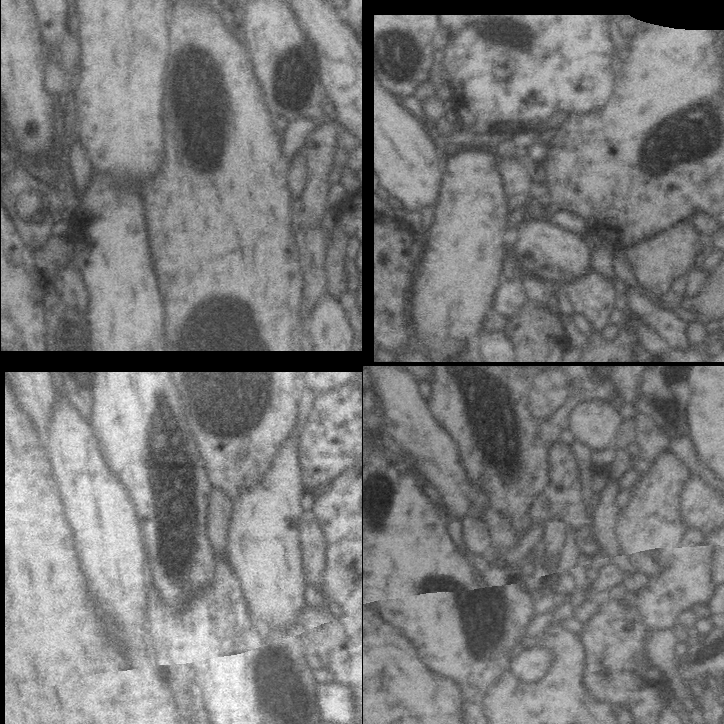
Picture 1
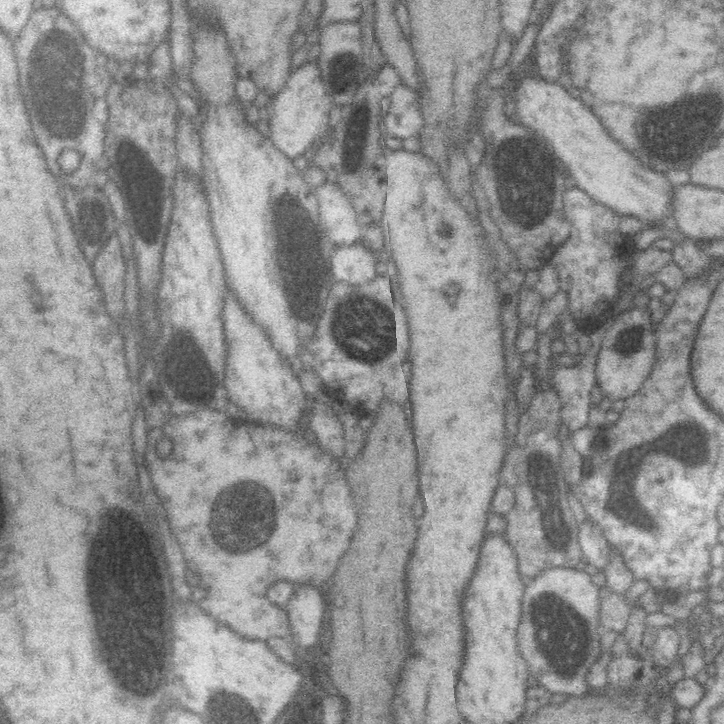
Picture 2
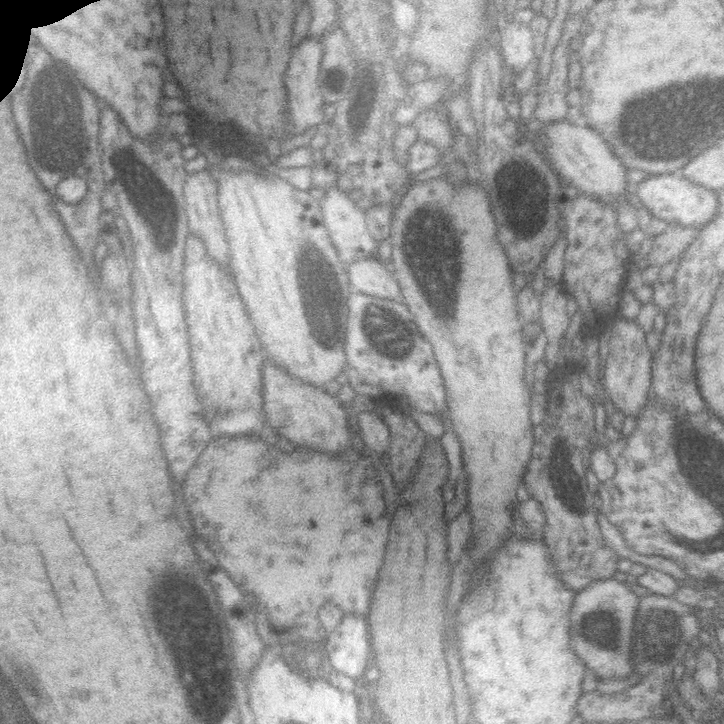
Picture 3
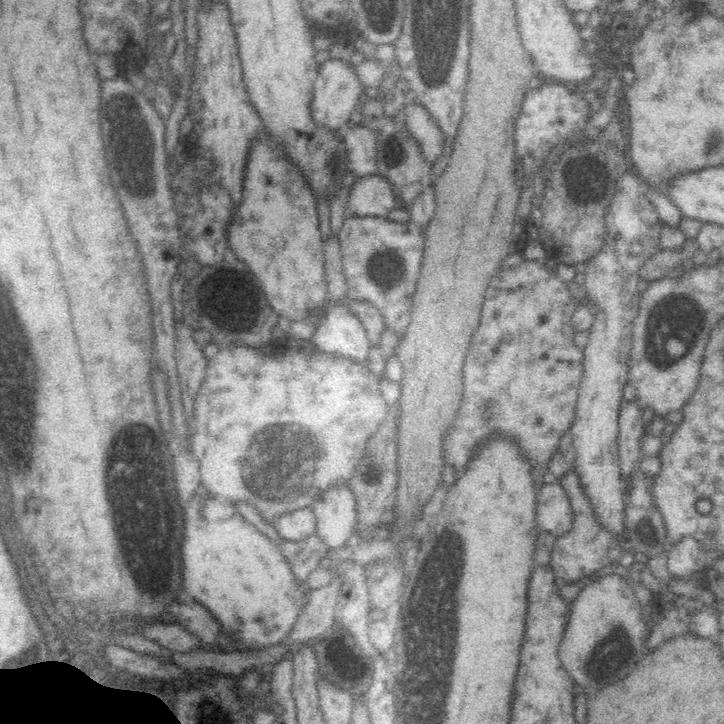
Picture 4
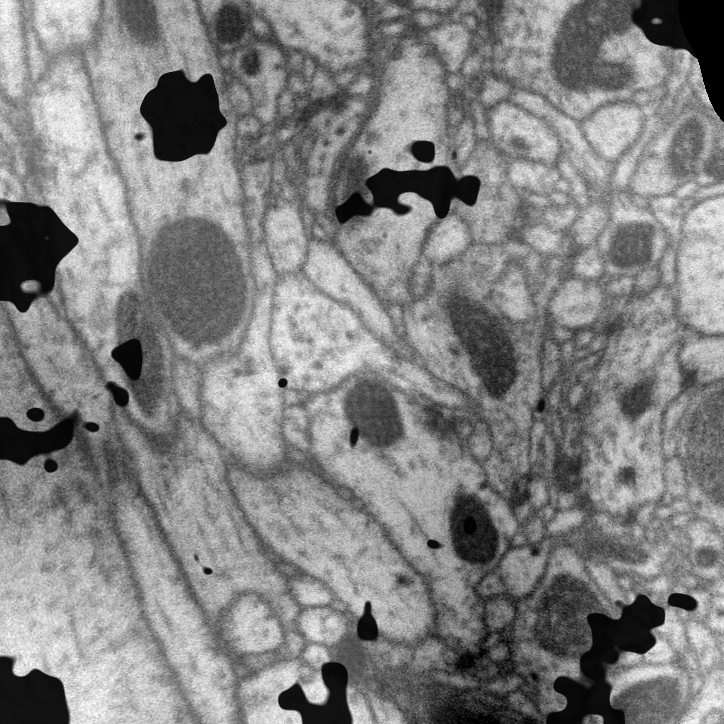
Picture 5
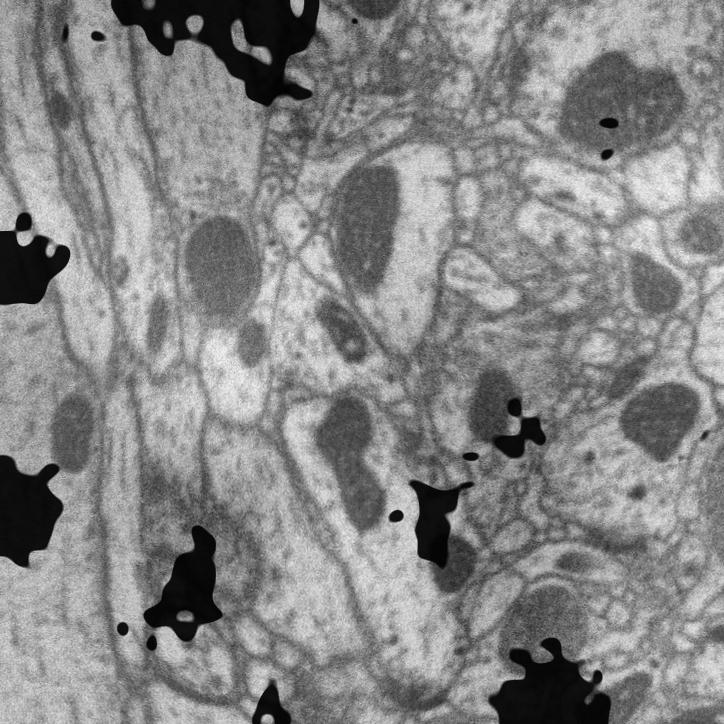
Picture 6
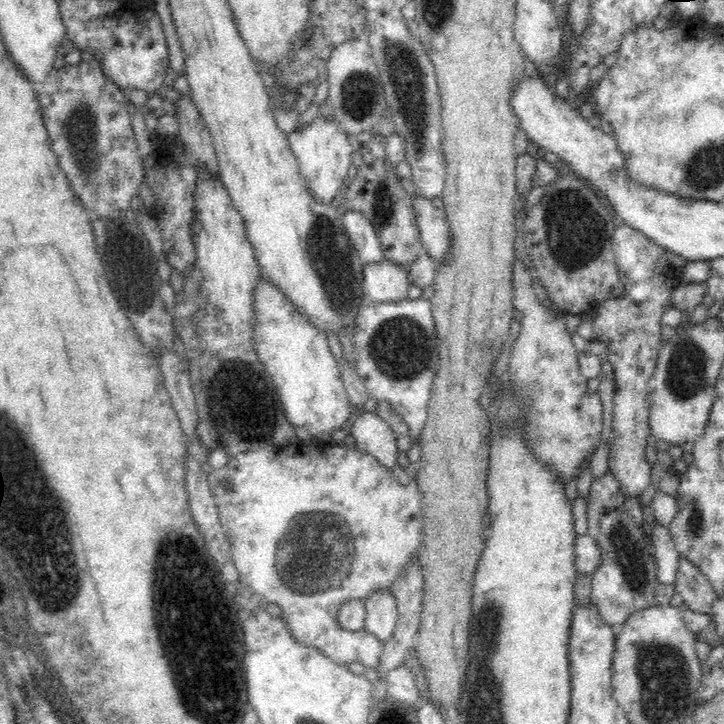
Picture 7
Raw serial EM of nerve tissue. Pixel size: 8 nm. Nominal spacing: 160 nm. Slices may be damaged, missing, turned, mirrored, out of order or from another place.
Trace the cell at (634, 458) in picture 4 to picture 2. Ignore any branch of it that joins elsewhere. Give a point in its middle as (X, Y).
(592, 541)

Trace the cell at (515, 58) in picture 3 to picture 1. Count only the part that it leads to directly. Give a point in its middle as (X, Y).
(518, 176)

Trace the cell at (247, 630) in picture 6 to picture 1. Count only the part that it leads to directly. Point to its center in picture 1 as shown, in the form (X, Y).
(337, 706)

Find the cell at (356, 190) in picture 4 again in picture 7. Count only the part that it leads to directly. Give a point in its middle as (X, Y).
(384, 280)

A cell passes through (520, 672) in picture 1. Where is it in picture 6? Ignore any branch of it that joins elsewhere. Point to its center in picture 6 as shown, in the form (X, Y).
(498, 593)

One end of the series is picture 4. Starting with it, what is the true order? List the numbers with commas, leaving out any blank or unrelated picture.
4, 7, 2, 3, 6, 5, 1

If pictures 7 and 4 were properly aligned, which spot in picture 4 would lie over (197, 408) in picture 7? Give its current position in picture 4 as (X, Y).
(181, 306)

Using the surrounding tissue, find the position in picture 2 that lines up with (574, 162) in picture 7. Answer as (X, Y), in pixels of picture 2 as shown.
(541, 119)

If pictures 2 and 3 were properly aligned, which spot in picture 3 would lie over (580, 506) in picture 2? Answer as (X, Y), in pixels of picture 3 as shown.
(614, 526)

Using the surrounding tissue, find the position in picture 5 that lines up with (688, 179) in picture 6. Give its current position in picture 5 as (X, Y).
(648, 131)

